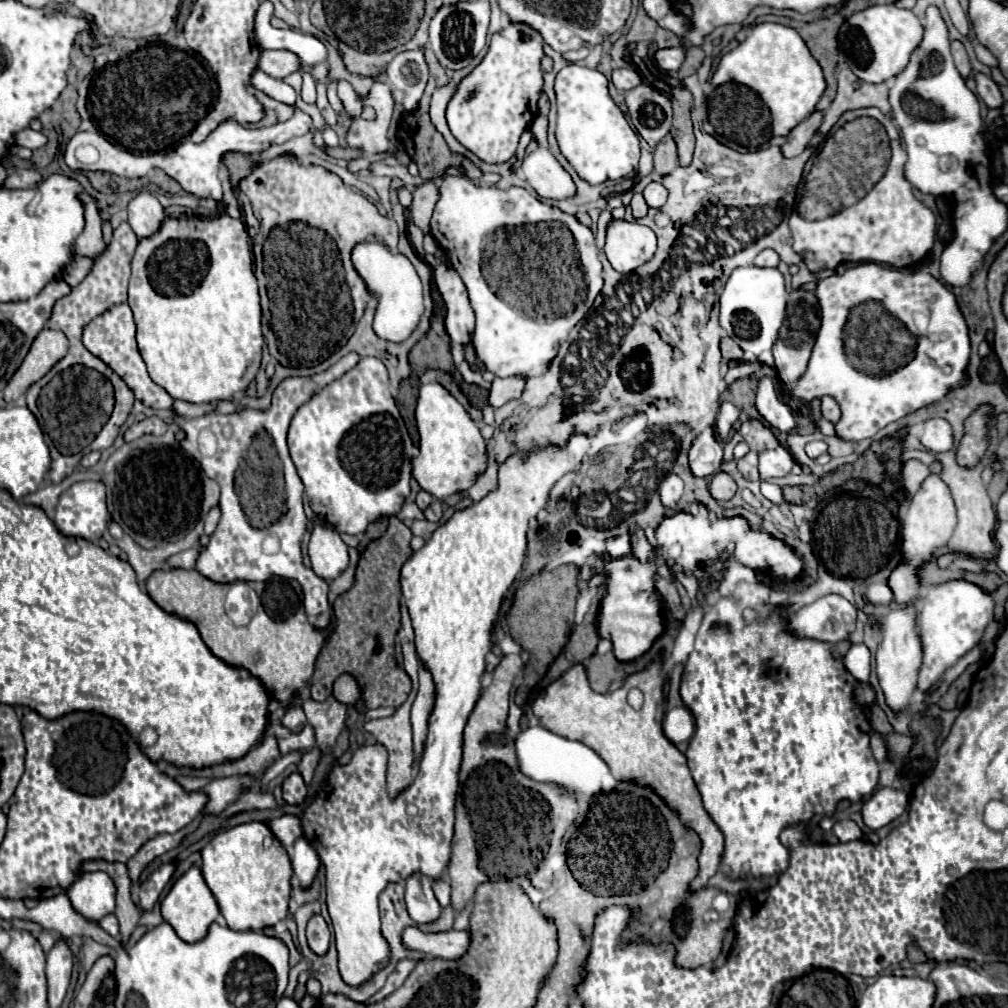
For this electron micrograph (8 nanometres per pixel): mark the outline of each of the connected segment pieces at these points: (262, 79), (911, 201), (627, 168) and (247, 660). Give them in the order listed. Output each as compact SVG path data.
M257 69L257 71L253 73L251 83L253 83L253 87L265 91L269 97L275 97L277 101L283 101L283 103L291 106L295 104L296 93L294 89L286 83L283 83L282 80L267 75L267 73L261 71L261 69Z
M893 151L891 161L889 161L887 171L881 177L881 181L875 183L875 187L863 199L859 199L855 205L841 209L839 213L835 213L827 219L805 221L797 213L793 213L789 217L789 227L793 231L793 249L803 257L803 261L811 273L817 273L819 269L835 269L839 263L873 261L873 263L883 263L883 265L891 265L897 269L907 269L907 267L917 265L919 261L923 261L923 257L931 251L933 241L935 241L935 215L923 201L919 201L913 195L913 187L905 179L905 173L903 173L905 161L907 161L905 151Z
M569 63L555 81L557 93L557 143L565 159L581 179L599 185L607 179L629 179L637 175L639 137L625 121L623 111L607 93L609 81L595 69Z
M157 569L147 579L147 593L161 609L195 623L205 645L219 659L229 665L249 669L265 683L275 699L285 701L311 681L313 663L335 623L332 622L325 630L309 623L303 611L301 585L297 581L267 581L257 583L255 589L261 597L261 609L249 625L235 627L227 621L227 613L223 609L225 593L229 591L227 583L215 583L203 577L197 569Z

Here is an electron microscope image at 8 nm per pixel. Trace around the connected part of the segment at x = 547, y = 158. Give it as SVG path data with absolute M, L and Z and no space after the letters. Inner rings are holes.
M541 141L537 151L525 155L521 173L525 181L545 199L567 199L575 195L573 179L549 153L547 141Z

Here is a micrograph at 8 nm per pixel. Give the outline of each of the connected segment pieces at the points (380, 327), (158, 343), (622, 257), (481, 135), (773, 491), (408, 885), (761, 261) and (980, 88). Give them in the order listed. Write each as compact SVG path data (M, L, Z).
M367 241L363 245L357 245L353 249L353 265L357 273L365 279L367 287L373 293L379 293L379 305L373 321L373 329L379 337L401 343L405 341L413 329L419 325L419 319L423 315L423 293L421 293L421 281L417 271L413 269L411 261L403 257L401 253L391 253L383 243L379 241Z
M229 215L219 217L187 217L187 219L171 219L167 217L157 233L151 237L139 239L133 263L131 263L131 281L129 281L129 307L135 317L137 325L137 345L141 351L141 357L147 365L147 371L151 379L161 385L173 399L183 399L191 403L213 403L219 399L231 399L235 393L243 391L257 375L259 363L261 363L261 351L263 351L263 333L261 333L261 305L259 305L259 293L257 293L257 279L253 275L253 259L251 259L251 245L249 235L245 229L245 223L239 219L233 219Z
M611 219L607 223L605 255L615 271L627 273L627 267L639 267L655 255L655 233L637 221Z
M511 25L495 33L487 57L461 83L447 107L447 121L455 139L485 163L505 163L515 157L521 133L537 117L537 99L543 89L539 61L543 39L527 25Z
M762 481L760 485L761 493L774 504L780 504L784 502L782 490L778 485Z
M413 873L405 879L405 903L417 923L427 923L439 917L439 903L431 889L431 879L423 873Z
M763 249L763 251L757 255L755 265L759 265L759 267L777 267L779 261L781 261L781 257L779 257L773 249Z
M975 73L975 83L977 83L977 95L987 103L987 107L1001 107L1003 105L1003 97L1001 97L1001 91L999 87L995 85L995 81L983 73Z

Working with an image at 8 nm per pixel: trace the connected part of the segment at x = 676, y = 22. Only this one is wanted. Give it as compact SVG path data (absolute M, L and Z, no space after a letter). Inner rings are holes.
M671 11L671 13L667 13L663 19L659 19L657 21L659 23L659 27L663 27L663 29L669 29L669 31L673 31L675 35L683 35L685 33L685 29L687 29L687 21L679 15L679 13L675 13L675 11Z

